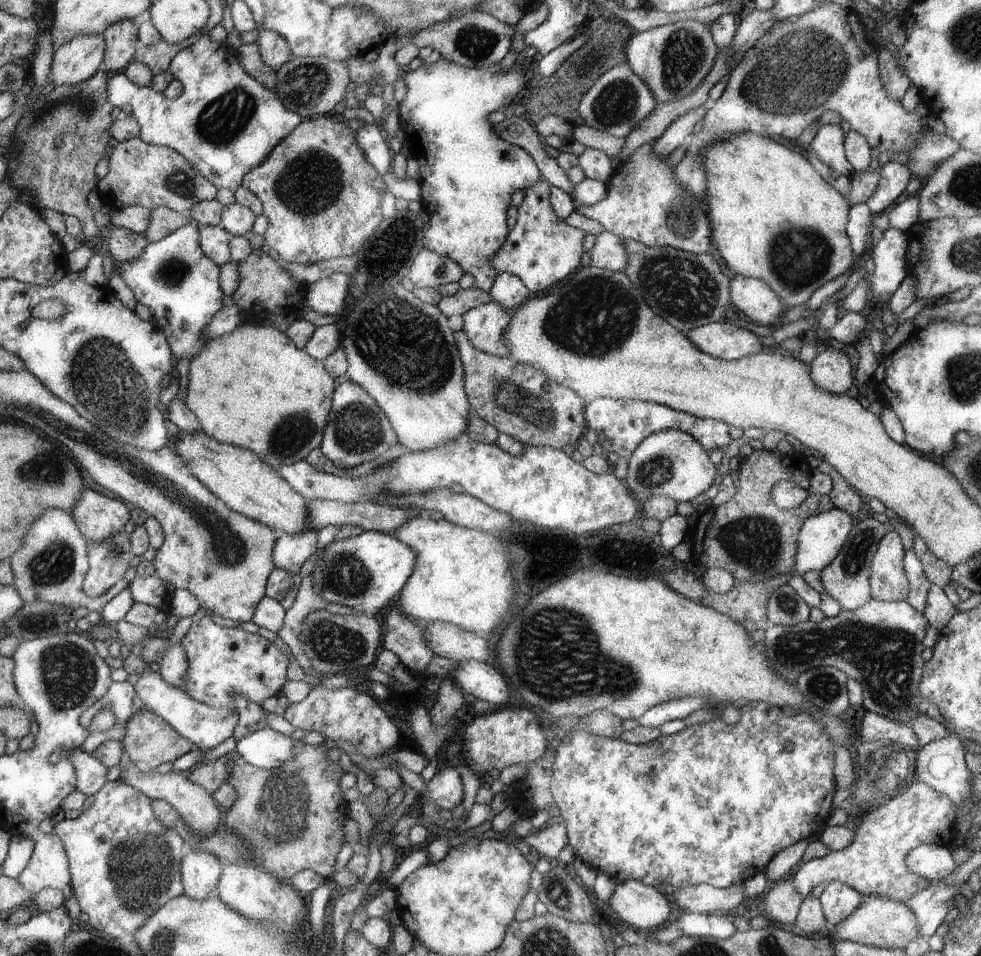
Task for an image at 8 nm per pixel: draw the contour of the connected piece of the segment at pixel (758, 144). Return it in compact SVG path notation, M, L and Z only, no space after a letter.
M740 133L730 135L724 140L717 141L714 145L707 145L703 148L703 151L700 151L700 158L707 171L707 188L704 202L706 202L707 215L711 219L712 240L715 241L720 256L724 258L724 262L729 266L732 273L763 280L772 289L775 289L780 300L784 300L790 308L793 308L794 306L806 304L807 300L820 287L850 270L853 248L850 248L850 237L846 236L846 222L848 222L851 206L846 196L833 185L828 184L828 181L820 176L819 171L802 154L798 154L798 152L778 144L778 142L772 142L771 138L756 133Z

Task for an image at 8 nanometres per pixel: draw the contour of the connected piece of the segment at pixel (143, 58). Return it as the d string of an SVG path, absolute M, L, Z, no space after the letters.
M200 32L192 35L191 40L187 40L187 42L182 41L170 44L162 39L158 44L139 47L135 54L135 61L145 64L153 75L165 73L171 66L171 60L193 40L197 40L200 35Z

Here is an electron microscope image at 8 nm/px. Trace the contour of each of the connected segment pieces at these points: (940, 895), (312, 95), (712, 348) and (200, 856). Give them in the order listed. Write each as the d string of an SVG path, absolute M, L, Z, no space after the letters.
M938 881L904 903L917 916L922 935L935 934L937 926L945 921L948 910L956 907L954 900L961 890L961 884L948 885Z
M294 57L277 70L278 86L272 90L292 112L305 119L331 114L340 100L346 100L346 92L352 82L346 61L335 61L328 57Z
M708 323L685 334L702 352L731 361L762 351L762 338L742 324Z
M192 849L182 860L183 894L194 900L204 900L219 886L222 862L212 853Z

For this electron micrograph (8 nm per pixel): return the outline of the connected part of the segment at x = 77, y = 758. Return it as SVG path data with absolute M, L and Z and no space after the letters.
M76 747L74 751L66 751L65 758L69 757L78 773L78 790L87 797L94 796L108 782L106 774L109 768L80 747Z

